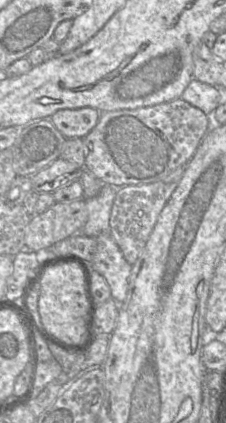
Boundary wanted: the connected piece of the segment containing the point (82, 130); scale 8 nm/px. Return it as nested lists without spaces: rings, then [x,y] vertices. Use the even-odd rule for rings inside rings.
[[[91,107],[62,109],[50,117],[66,138],[84,138],[96,126],[99,118],[100,111]]]

